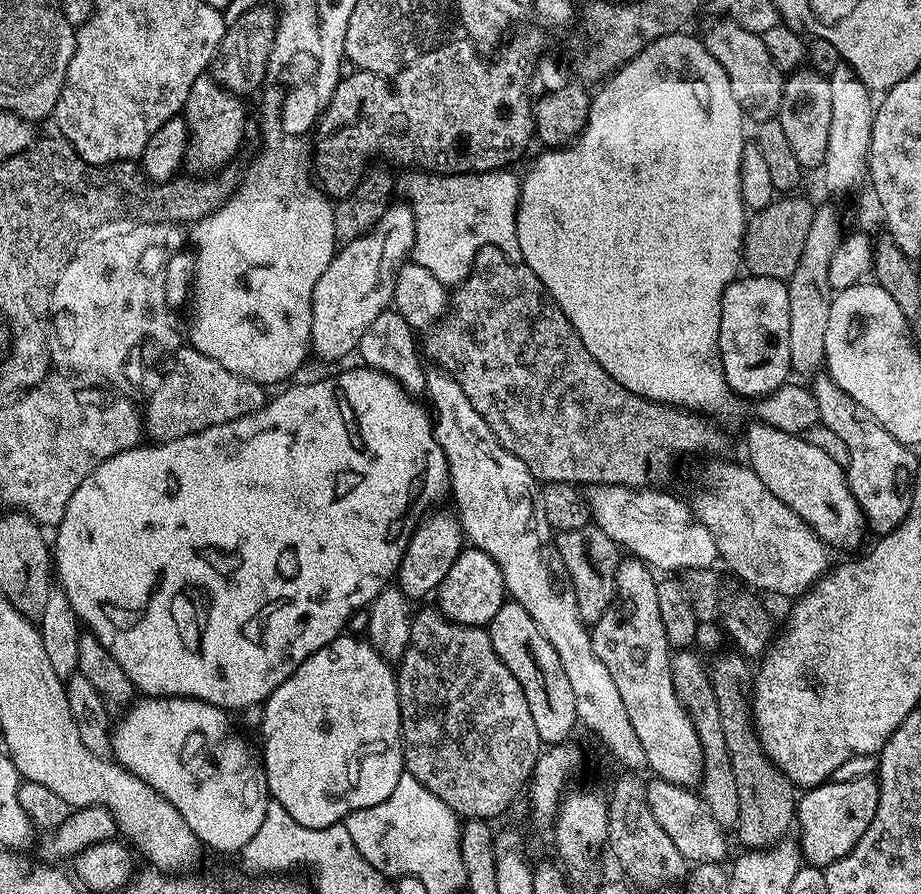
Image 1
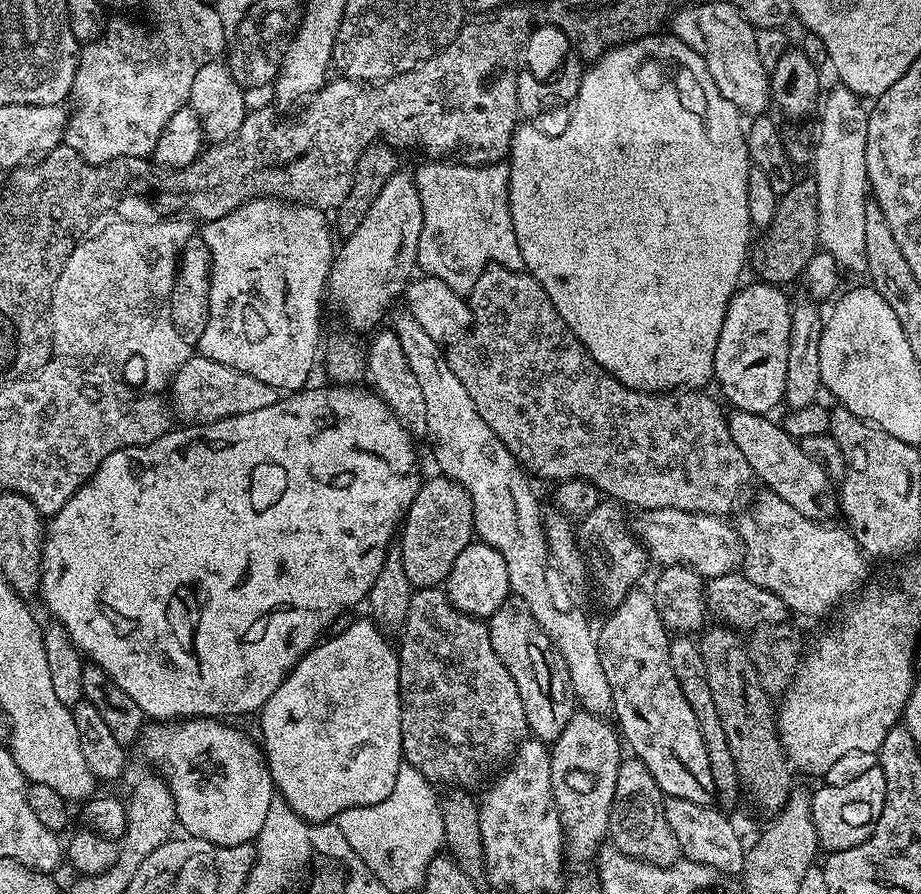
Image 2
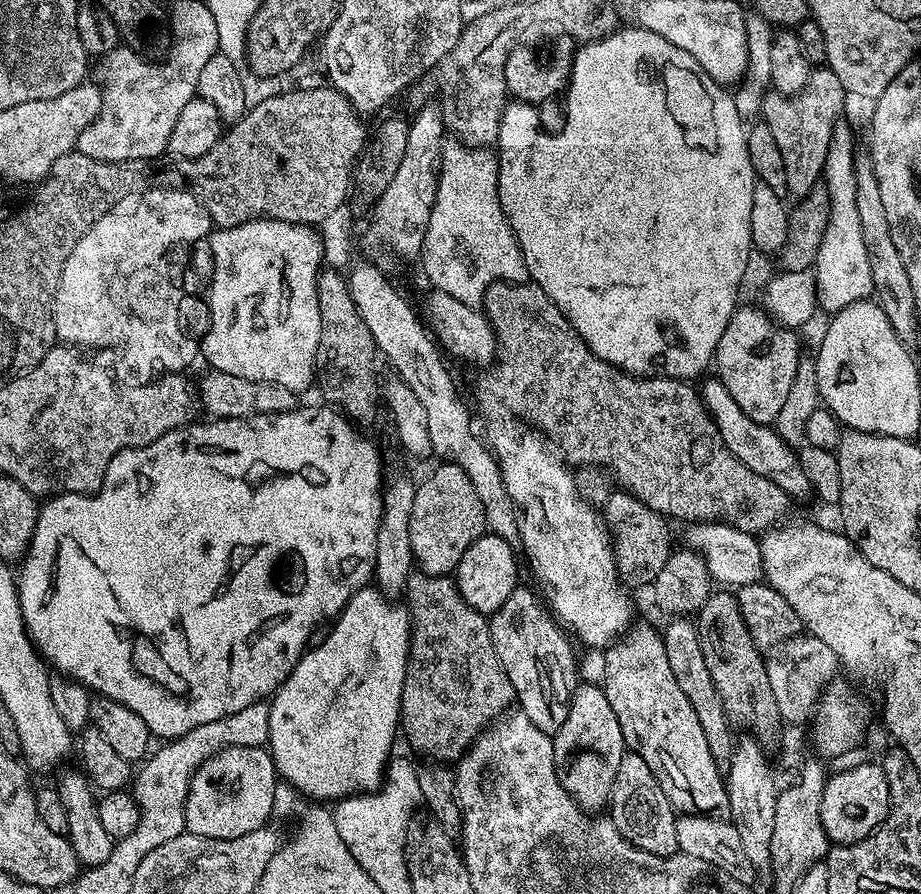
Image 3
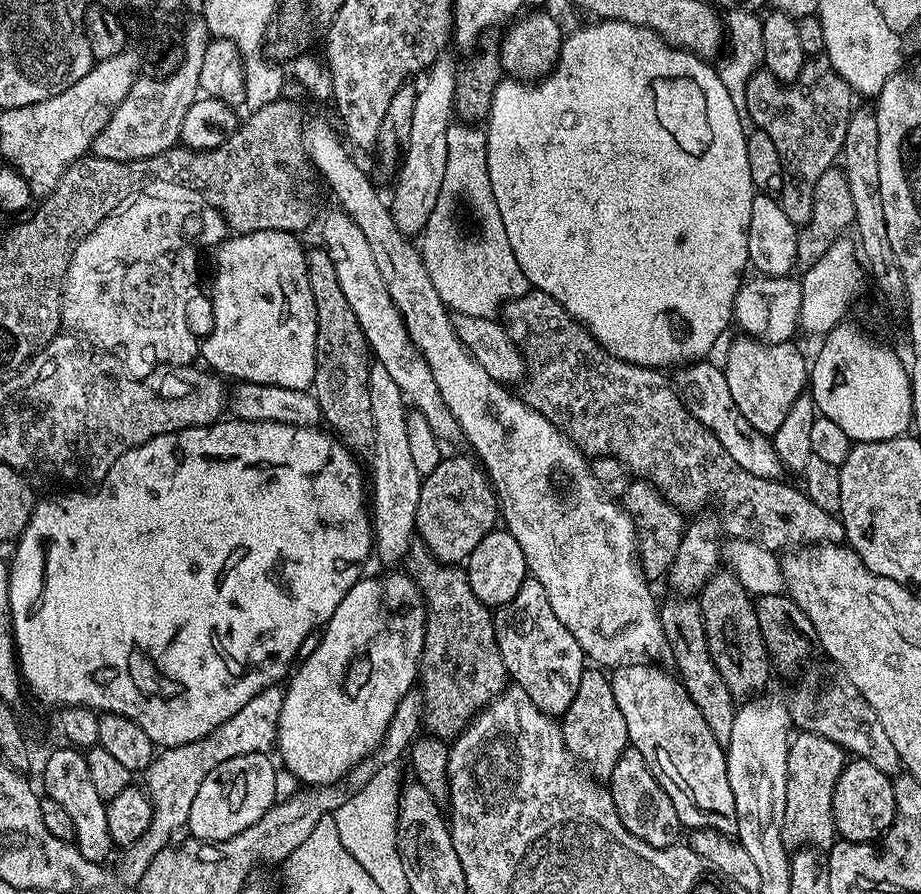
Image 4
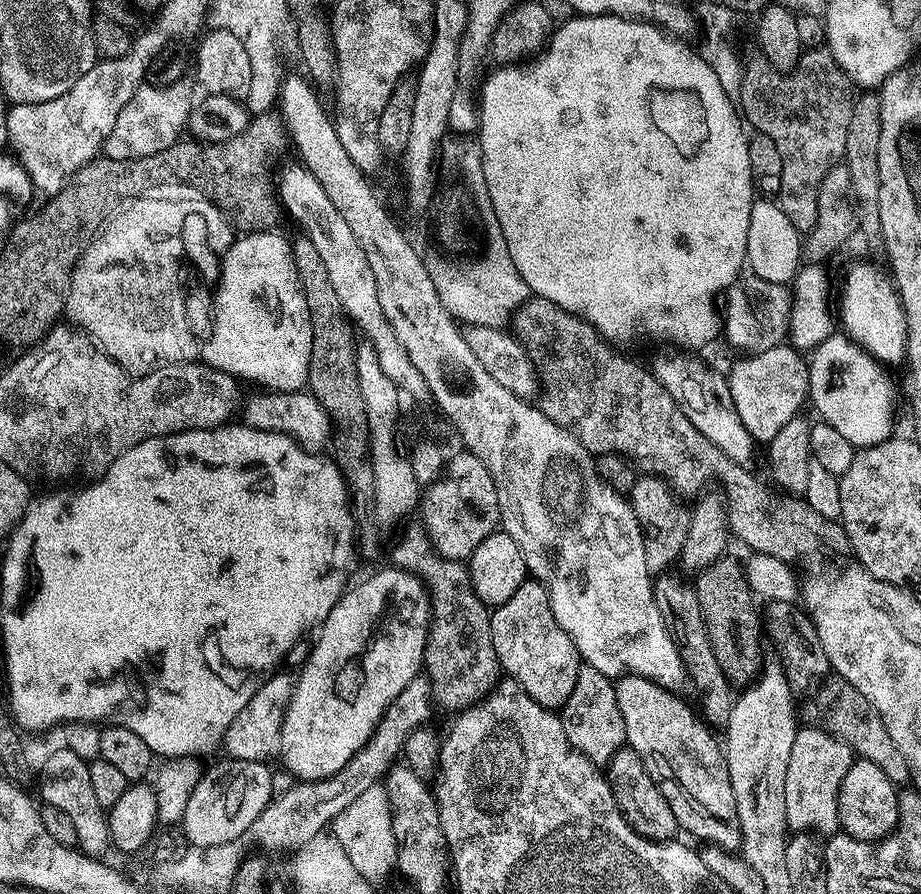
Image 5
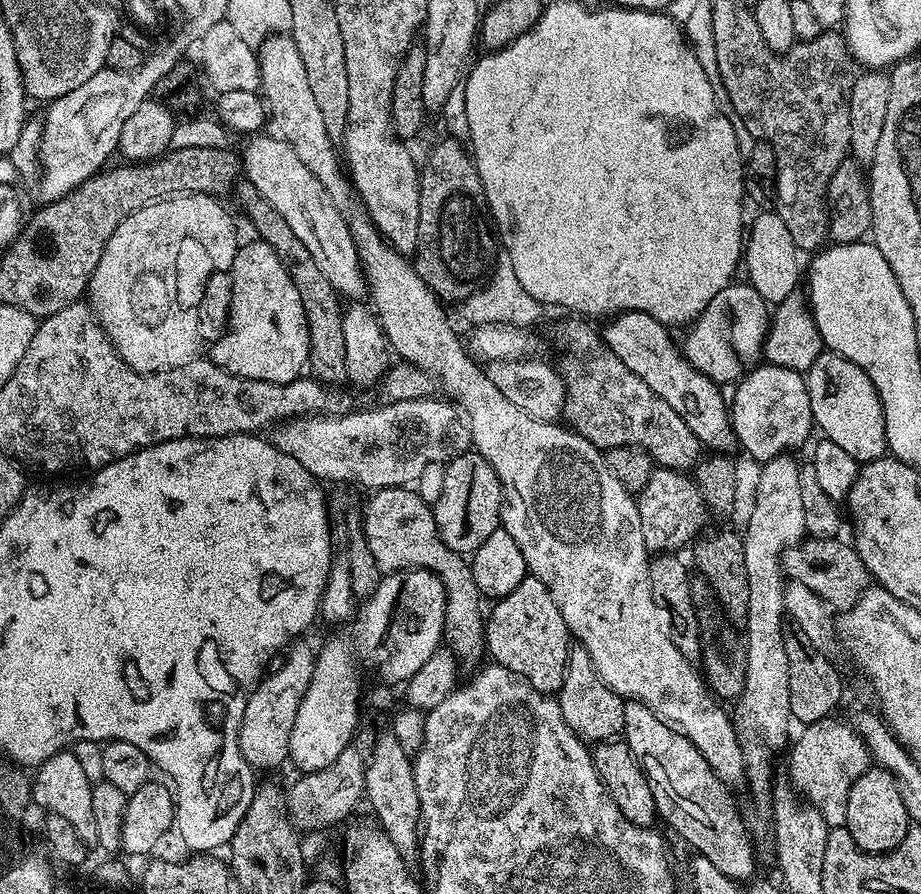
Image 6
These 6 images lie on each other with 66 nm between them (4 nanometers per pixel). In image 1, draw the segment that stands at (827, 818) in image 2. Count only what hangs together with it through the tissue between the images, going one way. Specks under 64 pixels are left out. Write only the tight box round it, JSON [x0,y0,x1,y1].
[795,775,880,870]

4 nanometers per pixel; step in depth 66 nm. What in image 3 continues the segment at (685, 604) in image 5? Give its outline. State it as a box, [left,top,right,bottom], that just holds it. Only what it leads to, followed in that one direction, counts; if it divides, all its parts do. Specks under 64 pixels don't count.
[662,618,734,774]

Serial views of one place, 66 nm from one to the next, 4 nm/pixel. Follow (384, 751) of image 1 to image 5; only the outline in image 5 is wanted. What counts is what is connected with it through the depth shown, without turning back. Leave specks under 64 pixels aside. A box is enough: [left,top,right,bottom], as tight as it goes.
[280,566,432,781]

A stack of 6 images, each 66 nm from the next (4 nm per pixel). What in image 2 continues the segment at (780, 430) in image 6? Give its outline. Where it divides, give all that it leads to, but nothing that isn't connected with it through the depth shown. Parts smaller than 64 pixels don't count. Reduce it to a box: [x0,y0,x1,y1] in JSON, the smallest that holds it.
[712,283,792,414]

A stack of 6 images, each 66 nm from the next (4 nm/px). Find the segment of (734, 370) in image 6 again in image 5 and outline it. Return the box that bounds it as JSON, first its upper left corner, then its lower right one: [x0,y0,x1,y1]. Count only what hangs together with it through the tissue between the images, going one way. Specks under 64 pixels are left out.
[722,274,790,354]

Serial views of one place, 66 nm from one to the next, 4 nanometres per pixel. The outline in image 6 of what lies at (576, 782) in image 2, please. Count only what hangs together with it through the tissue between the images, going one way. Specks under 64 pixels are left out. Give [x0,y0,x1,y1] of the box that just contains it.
[558,646,625,742]

